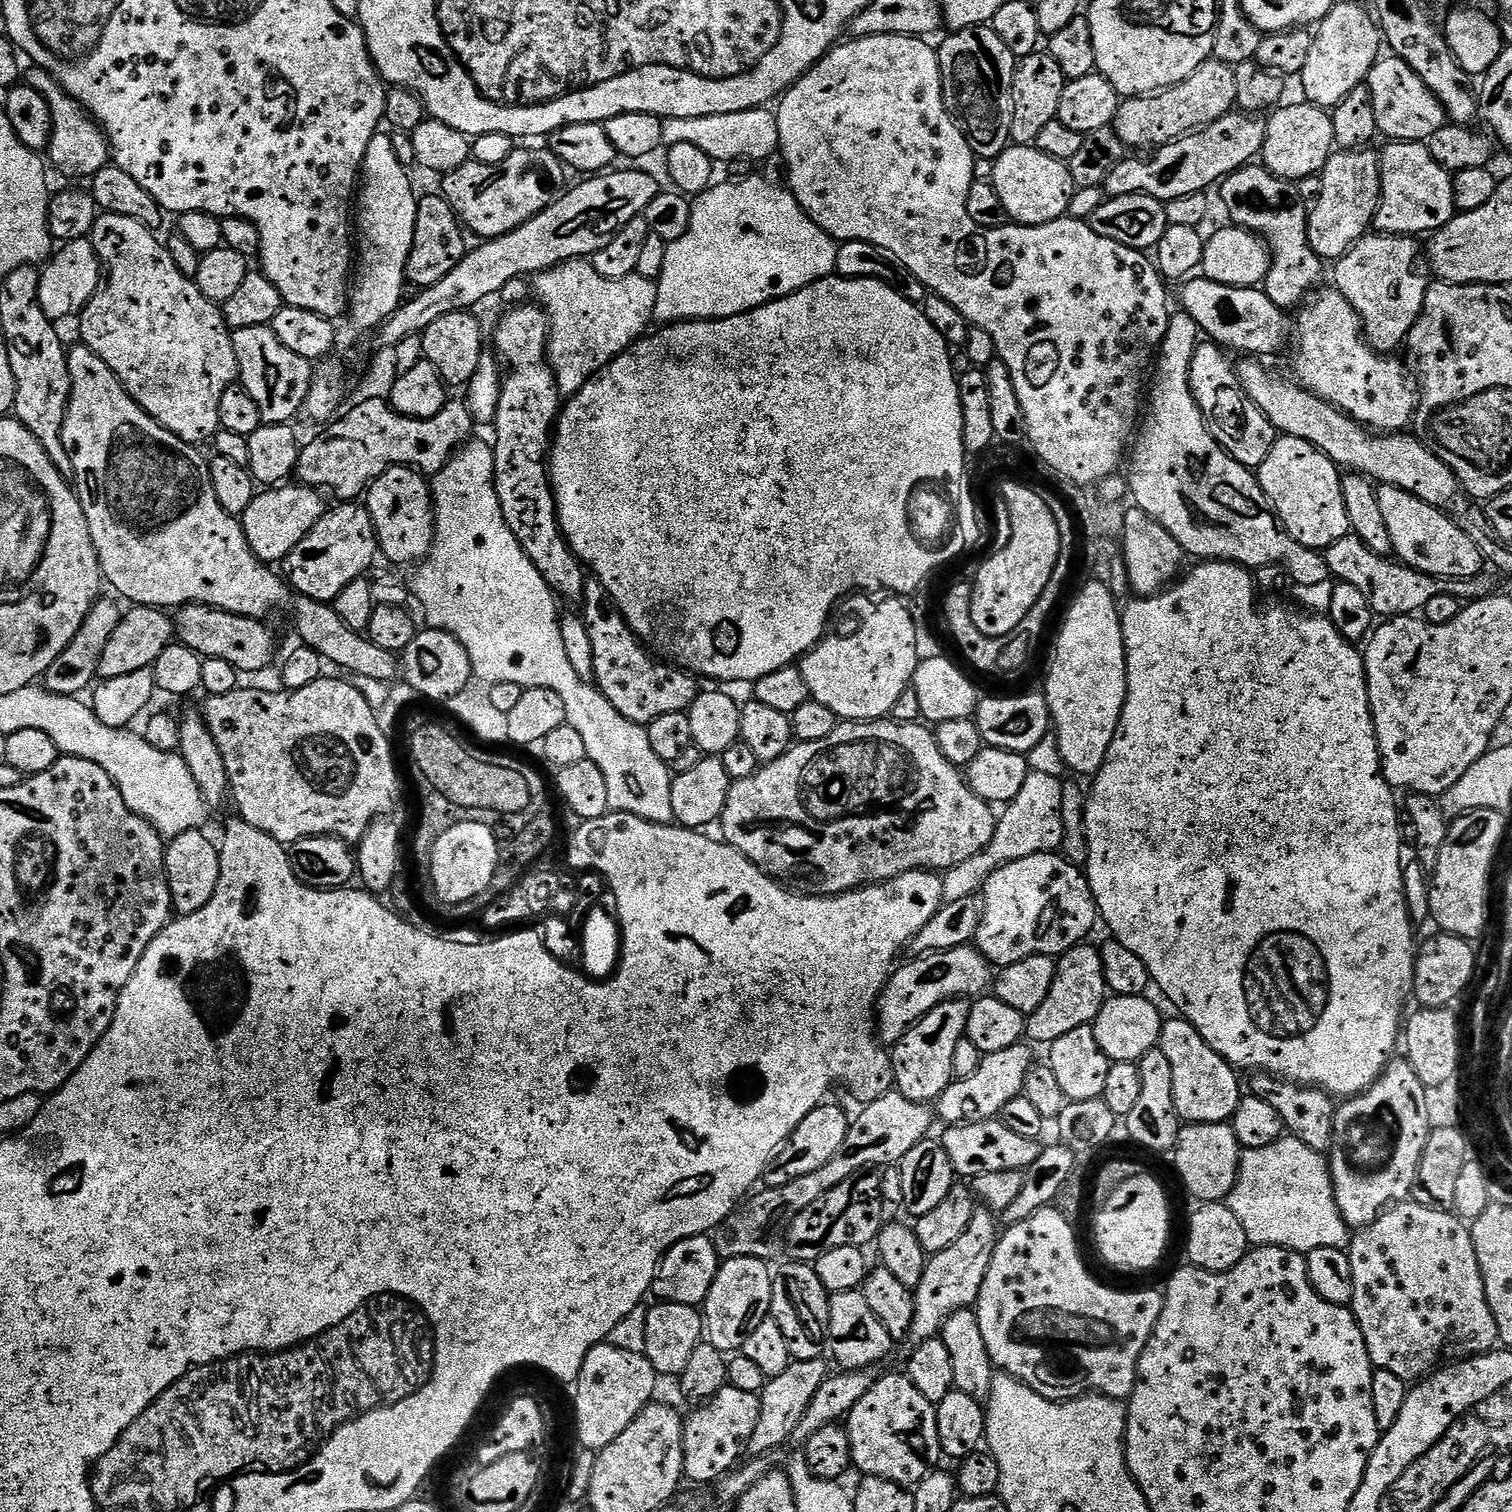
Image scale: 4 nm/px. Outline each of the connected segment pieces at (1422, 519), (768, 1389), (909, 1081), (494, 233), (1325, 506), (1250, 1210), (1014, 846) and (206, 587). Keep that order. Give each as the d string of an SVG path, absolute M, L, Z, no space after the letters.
M1380 486L1376 489L1376 497L1386 530L1390 530L1392 551L1408 567L1442 580L1468 580L1481 575L1485 567L1482 554L1478 554L1478 546L1466 538L1455 519L1451 520L1441 509L1422 502L1406 490Z
M793 1360L782 1370L782 1374L771 1377L765 1383L764 1389L758 1393L760 1397L760 1413L758 1414L758 1426L754 1426L754 1434L746 1442L746 1452L749 1457L767 1456L775 1453L775 1448L780 1448L784 1443L792 1440L794 1430L798 1422L806 1414L814 1394L818 1394L818 1386L826 1382L830 1374L829 1361L819 1360Z
M957 998L947 1000L934 1010L930 1010L922 1017L918 1023L900 1039L890 1052L890 1076L894 1081L895 1091L901 1092L910 1102L931 1105L946 1090L946 1086L952 1083L954 1077L954 1049L957 1048L958 1042L965 1039L966 1022L970 1018L970 1004L967 999Z
M517 147L498 166L486 166L469 158L458 170L443 173L439 191L471 235L473 232L485 241L510 234L510 230L522 226L558 199L565 187L566 169L553 152L540 148Z
M1281 435L1274 442L1270 454L1266 454L1266 462L1258 470L1258 479L1264 498L1268 501L1271 511L1276 511L1278 519L1284 523L1287 539L1296 540L1302 546L1323 550L1334 542L1350 535L1348 519L1346 518L1346 502L1342 498L1342 472L1335 462L1326 458L1310 442L1302 438Z
M1291 1134L1281 1136L1278 1142L1274 1142L1270 1146L1247 1149L1247 1151L1241 1155L1240 1173L1234 1182L1234 1190L1229 1194L1226 1203L1230 1211L1234 1214L1234 1218L1238 1218L1238 1222L1242 1222L1242 1230L1246 1230L1246 1238L1248 1239L1249 1245L1252 1246L1278 1246L1279 1248L1289 1248L1295 1252L1307 1254L1314 1250L1322 1250L1322 1246L1347 1249L1350 1243L1350 1229L1342 1218L1338 1210L1338 1204L1334 1198L1329 1161L1325 1159L1321 1153L1316 1152L1310 1146L1306 1146L1306 1142L1302 1142L1298 1137Z
M1036 768L1029 771L1021 792L1001 811L994 836L983 851L945 871L942 878L945 904L960 902L979 893L990 874L1004 865L1029 857L1031 854L1057 851L1063 845L1062 785L1061 779L1058 780L1048 772Z
M77 346L68 352L68 369L70 370L70 399L68 400L68 412L64 416L64 429L62 430L62 442L66 450L72 454L72 474L76 497L80 499L82 510L86 514L86 522L90 526L90 538L94 542L94 550L98 554L100 563L100 575L105 581L112 583L112 588L117 592L117 597L125 596L132 606L145 608L159 608L161 610L175 610L185 604L206 604L210 608L221 608L224 612L233 612L239 616L251 616L253 618L267 617L267 612L280 608L290 597L290 588L279 575L272 573L269 565L261 562L252 553L246 542L243 523L237 517L226 514L218 502L218 494L214 494L214 482L210 478L208 469L209 461L199 447L182 442L170 430L166 430L158 422L150 419L144 411L133 402L130 394L121 386L119 378L102 362L102 358L95 356L90 349Z

